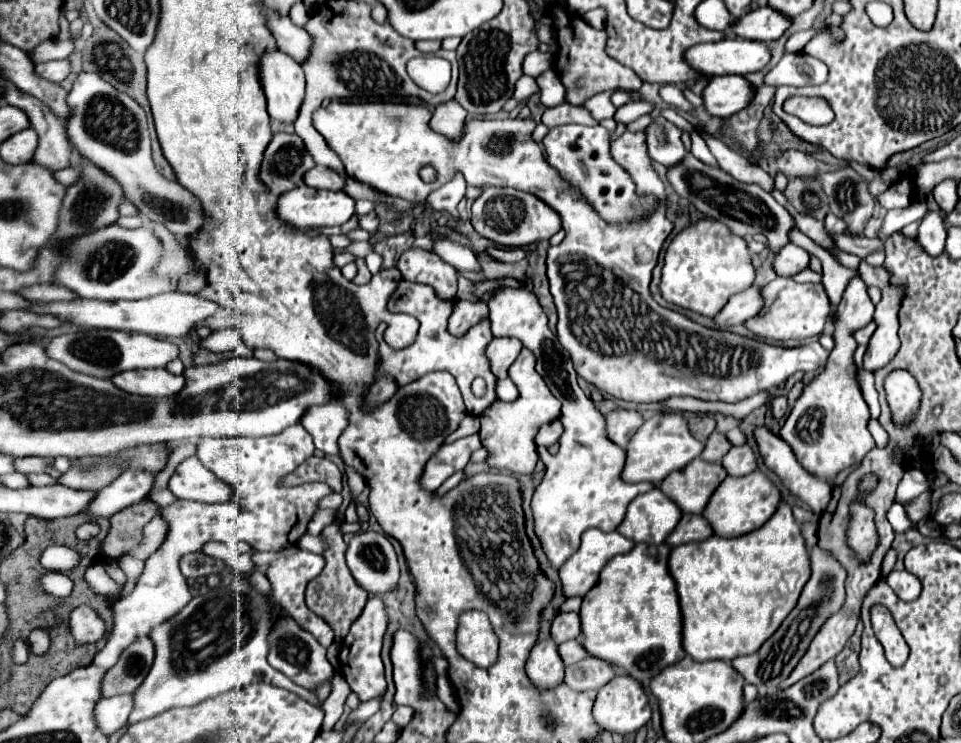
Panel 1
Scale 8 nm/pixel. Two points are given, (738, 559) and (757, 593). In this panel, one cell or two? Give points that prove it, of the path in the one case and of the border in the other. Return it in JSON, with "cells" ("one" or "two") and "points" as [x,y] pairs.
{"cells":"one","points":[[744,577]]}

